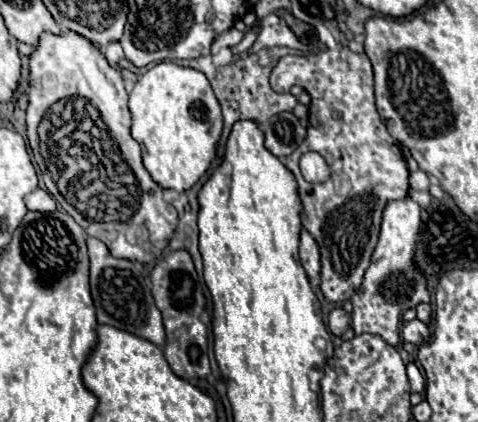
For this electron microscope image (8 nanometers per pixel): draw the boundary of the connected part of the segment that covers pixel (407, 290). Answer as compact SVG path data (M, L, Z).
M411 198L389 200L383 208L383 222L379 232L379 242L371 256L371 266L365 272L363 284L353 294L353 330L355 334L371 332L379 334L387 344L395 346L399 342L401 314L407 308L415 308L421 302L429 302L429 292L425 286L425 278L413 266L415 242L421 226L419 206Z

